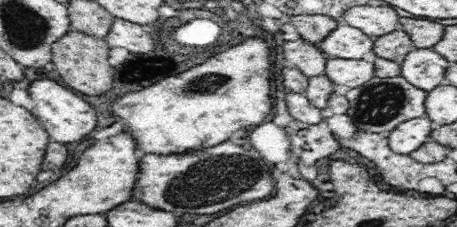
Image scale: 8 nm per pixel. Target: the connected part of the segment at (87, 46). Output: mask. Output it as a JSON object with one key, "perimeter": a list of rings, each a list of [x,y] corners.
{"perimeter":[[[67,31],[52,46],[52,62],[63,82],[83,94],[95,96],[103,94],[111,88],[113,82],[113,67],[109,58],[110,46],[105,38],[95,37],[79,31]]]}

